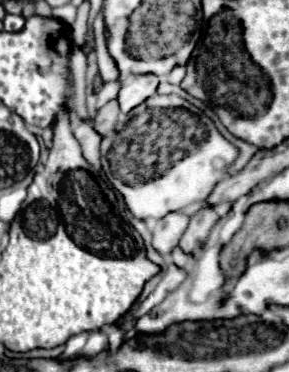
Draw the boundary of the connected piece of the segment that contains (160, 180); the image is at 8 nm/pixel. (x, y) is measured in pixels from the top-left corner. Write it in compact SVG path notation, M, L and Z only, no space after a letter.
M203 115L199 119L203 119L201 123L205 125L207 139L203 139L193 151L189 151L171 169L163 171L161 177L151 179L151 181L141 181L141 183L135 183L135 185L127 185L121 179L109 179L111 185L123 195L125 205L129 207L129 211L133 213L133 217L137 217L137 219L149 219L149 217L151 219L161 219L167 213L183 211L187 205L191 205L195 201L207 199L211 195L213 187L227 175L227 169L239 157L239 149L235 145L231 145L217 131L217 127L209 119L205 119Z

